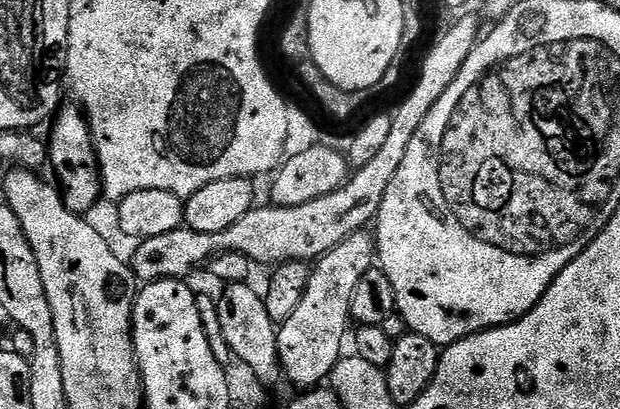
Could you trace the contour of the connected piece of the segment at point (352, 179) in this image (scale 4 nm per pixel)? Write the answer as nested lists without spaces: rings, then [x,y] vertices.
[[[466,16],[458,20],[438,41],[434,49],[426,56],[422,64],[422,73],[414,84],[414,89],[402,100],[402,105],[392,112],[392,131],[384,141],[382,149],[363,166],[357,169],[332,194],[324,194],[324,198],[316,198],[312,202],[304,202],[304,206],[255,206],[251,208],[236,226],[228,226],[220,234],[200,234],[185,226],[172,230],[168,234],[160,234],[156,238],[141,241],[133,249],[134,257],[129,265],[134,269],[139,281],[180,280],[189,277],[193,268],[205,265],[219,252],[239,252],[244,254],[255,265],[271,264],[277,266],[287,264],[290,260],[317,261],[328,250],[340,246],[344,238],[353,232],[363,231],[366,223],[373,221],[384,202],[384,194],[388,194],[388,186],[392,186],[392,178],[396,178],[396,170],[400,170],[400,162],[404,162],[404,153],[408,151],[408,142],[420,130],[420,122],[428,118],[428,110],[440,102],[440,94],[452,86],[456,74],[468,62],[468,54],[478,44],[478,20],[474,16]]]

